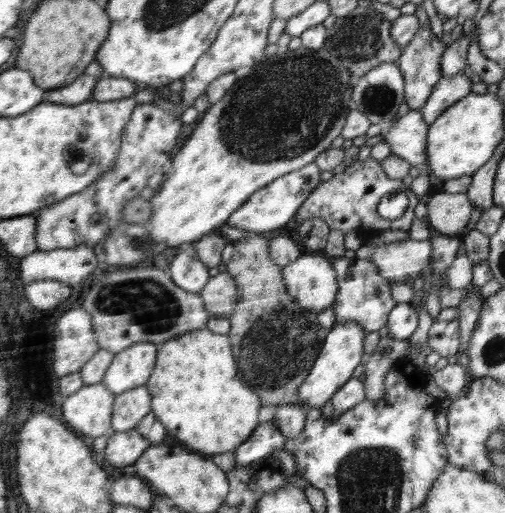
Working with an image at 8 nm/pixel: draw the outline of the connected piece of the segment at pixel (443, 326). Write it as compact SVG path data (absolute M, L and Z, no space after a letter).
M457 306L442 308L429 329L427 344L431 351L436 351L441 357L448 358L458 354L460 345L458 313Z

